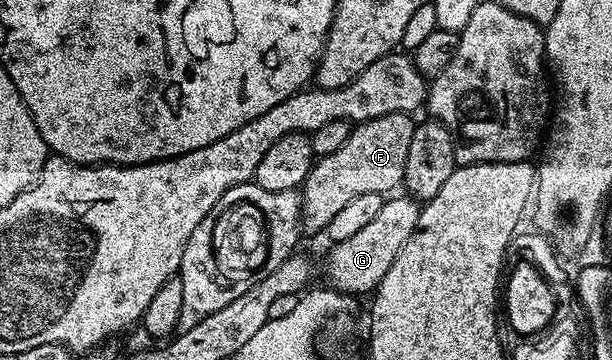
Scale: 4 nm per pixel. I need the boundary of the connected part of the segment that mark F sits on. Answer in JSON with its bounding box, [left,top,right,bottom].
[301,111,417,232]

